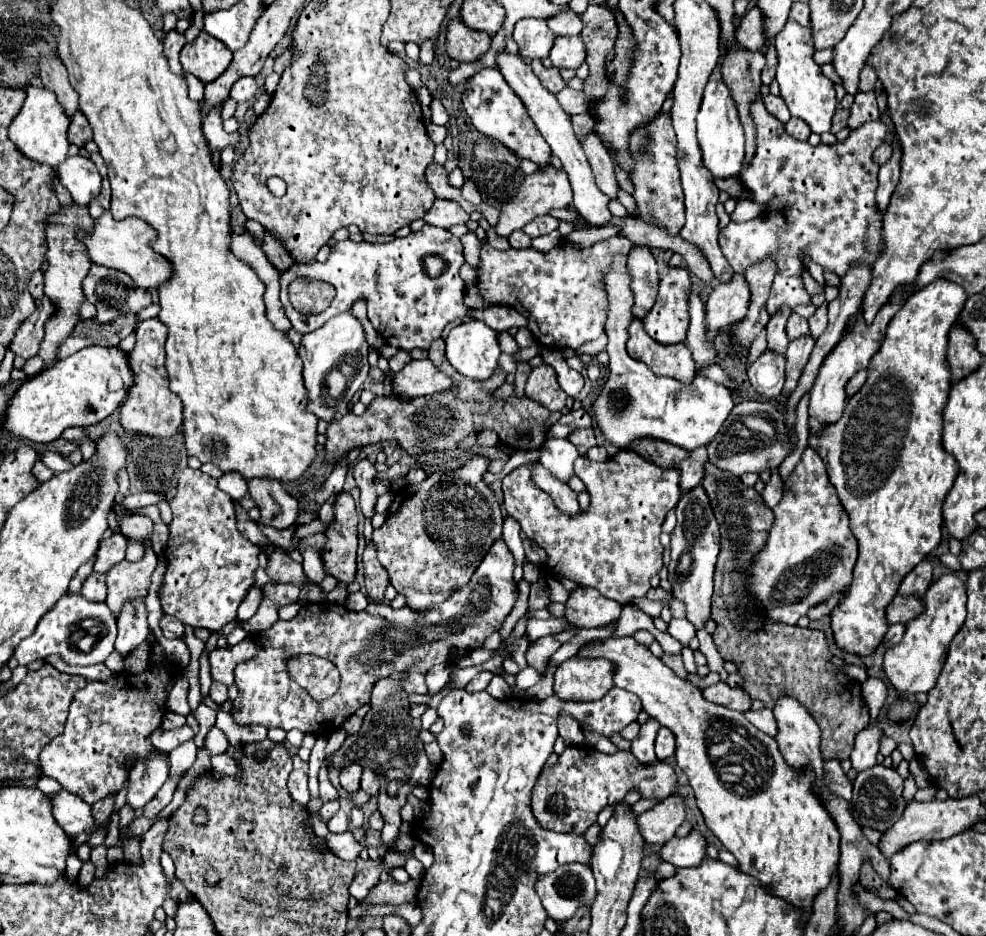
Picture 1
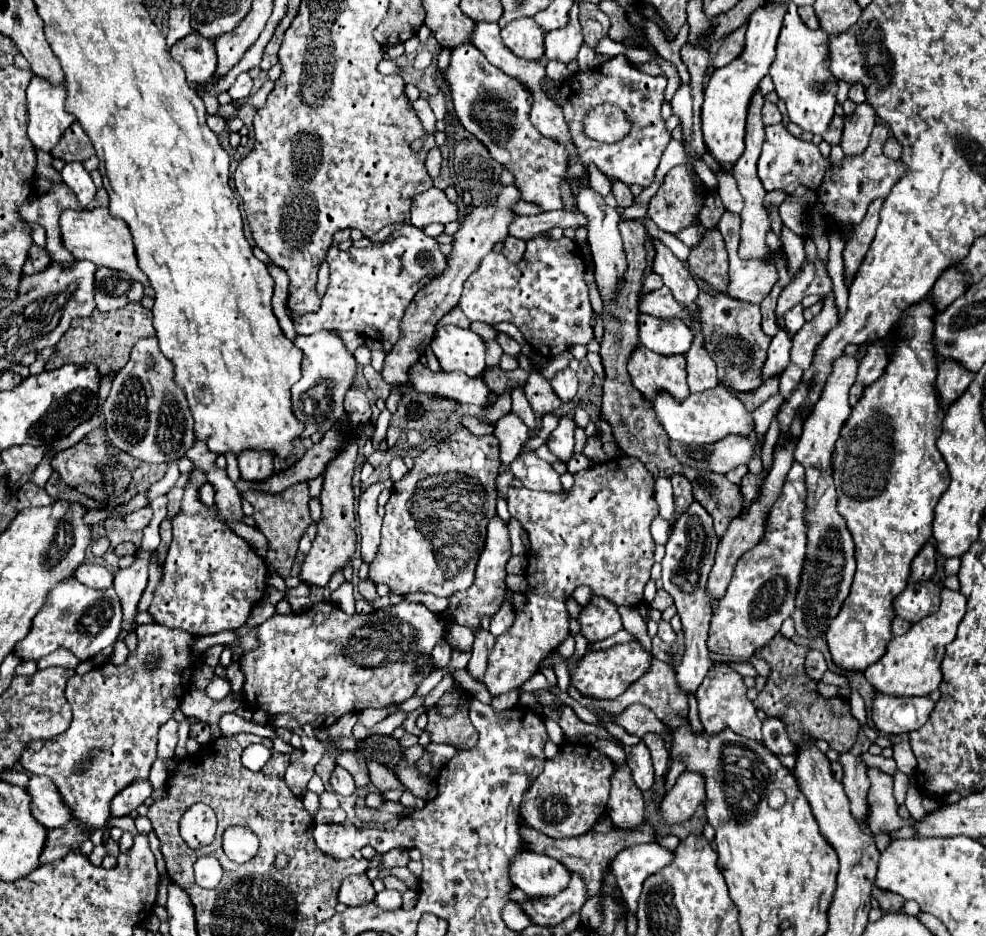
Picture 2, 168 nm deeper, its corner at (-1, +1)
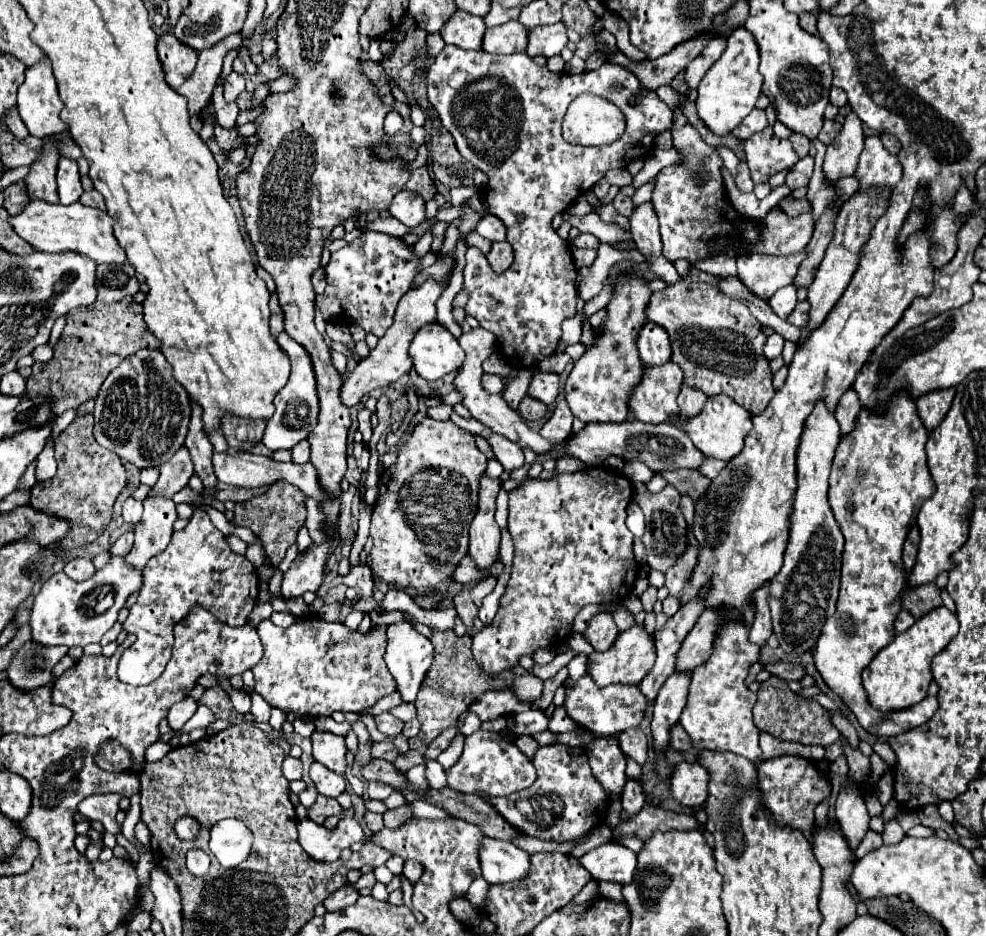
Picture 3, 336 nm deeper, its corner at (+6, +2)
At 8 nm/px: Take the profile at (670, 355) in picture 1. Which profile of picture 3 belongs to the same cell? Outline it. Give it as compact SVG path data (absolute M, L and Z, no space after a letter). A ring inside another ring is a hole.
M668 361L658 367L644 367L642 381L634 387L630 409L638 421L670 423L678 415L676 397L682 385L682 369Z

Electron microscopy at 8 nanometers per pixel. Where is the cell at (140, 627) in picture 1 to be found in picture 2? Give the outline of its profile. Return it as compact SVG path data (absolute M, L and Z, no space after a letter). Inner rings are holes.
M137 550L137 560L115 574L115 592L123 606L123 624L121 628L125 632L135 630L135 616L139 614L139 600L147 586L147 564L151 554L145 554L143 550Z

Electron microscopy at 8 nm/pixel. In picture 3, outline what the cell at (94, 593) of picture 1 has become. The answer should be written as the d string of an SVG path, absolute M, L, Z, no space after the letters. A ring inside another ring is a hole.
M76 557L76 559L70 559L66 565L64 565L64 573L70 577L70 579L74 579L74 581L84 581L86 577L90 577L90 575L94 575L94 565L92 565L92 561L90 559L80 559L80 557Z

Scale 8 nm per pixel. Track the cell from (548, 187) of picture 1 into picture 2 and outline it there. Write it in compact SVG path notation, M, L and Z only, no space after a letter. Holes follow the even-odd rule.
M511 184L511 186L503 188L503 192L499 194L495 204L477 206L465 216L465 220L461 222L461 228L455 234L453 252L447 258L449 266L447 266L445 274L441 278L437 278L437 282L431 282L429 286L421 288L421 294L417 294L417 298L413 300L413 306L409 306L409 310L405 312L405 322L401 322L401 326L405 326L405 338L401 338L401 342L397 342L393 346L393 350L385 356L385 368L381 374L389 384L407 382L407 370L409 370L409 366L413 366L413 362L419 360L419 348L429 344L431 334L435 332L435 324L451 308L457 306L465 280L473 274L473 270L477 270L481 258L485 258L485 254L489 254L497 242L505 242L505 238L509 236L509 222L513 222L517 218L517 214L513 212L513 206L519 200L521 200L521 192L517 186Z

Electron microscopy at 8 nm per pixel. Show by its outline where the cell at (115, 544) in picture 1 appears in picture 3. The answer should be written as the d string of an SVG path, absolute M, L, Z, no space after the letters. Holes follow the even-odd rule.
M126 531L126 533L124 533L122 537L118 537L118 541L110 547L110 553L124 557L126 553L130 553L130 549L132 549L132 531Z

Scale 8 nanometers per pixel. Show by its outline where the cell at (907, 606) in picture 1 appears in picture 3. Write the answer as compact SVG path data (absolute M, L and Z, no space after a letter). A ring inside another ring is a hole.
M926 583L920 587L906 587L902 593L902 607L908 609L916 619L940 607L940 589L936 583Z

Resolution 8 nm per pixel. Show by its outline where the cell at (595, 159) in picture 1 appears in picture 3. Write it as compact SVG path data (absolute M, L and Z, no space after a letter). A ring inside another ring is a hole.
M622 193L616 195L616 199L612 201L612 205L616 207L618 213L622 213L622 215L626 215L626 217L630 217L632 211L634 211L634 203L632 203L632 199L626 197L626 195L622 195Z

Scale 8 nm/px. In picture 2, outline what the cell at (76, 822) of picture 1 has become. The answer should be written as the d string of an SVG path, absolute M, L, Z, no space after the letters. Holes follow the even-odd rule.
M31 776L27 790L29 794L33 794L33 816L45 828L59 828L69 824L73 810L63 800L61 792L49 776Z

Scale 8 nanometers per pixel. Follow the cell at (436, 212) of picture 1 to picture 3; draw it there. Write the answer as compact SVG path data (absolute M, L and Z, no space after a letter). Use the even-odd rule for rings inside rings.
M400 191L392 199L388 211L406 227L416 227L424 221L424 199L412 191Z

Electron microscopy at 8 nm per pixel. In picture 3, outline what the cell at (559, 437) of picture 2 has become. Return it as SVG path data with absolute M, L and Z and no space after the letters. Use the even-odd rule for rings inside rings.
M558 401L556 407L554 407L554 413L552 417L544 423L544 427L540 429L540 435L546 437L548 441L554 441L554 443L562 443L564 439L570 437L572 433L572 413L566 405L566 401Z

